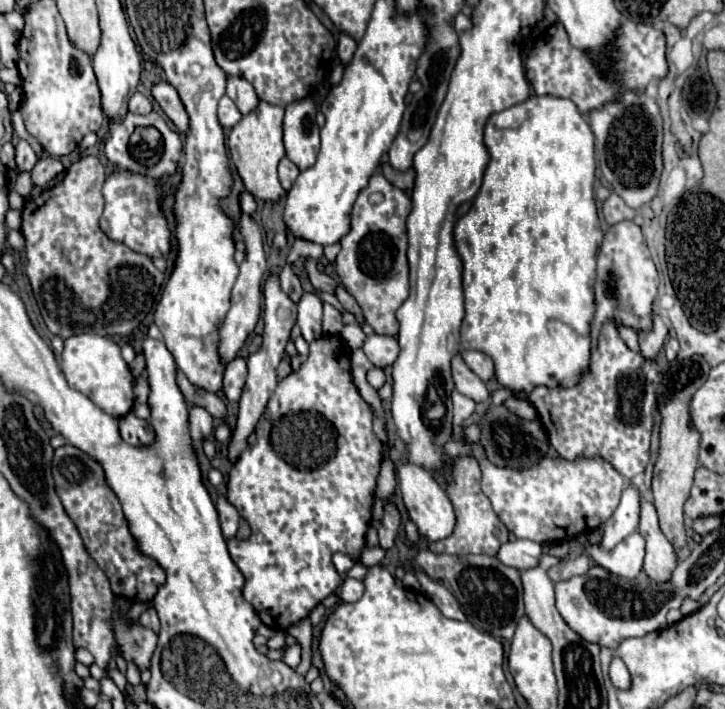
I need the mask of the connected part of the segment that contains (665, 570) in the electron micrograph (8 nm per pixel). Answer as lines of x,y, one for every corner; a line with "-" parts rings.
642,499
642,513
640,513
640,535
646,539
646,559
644,559
644,573
654,579
656,583
666,583
676,569
676,553
672,543
664,537
658,527
658,515
652,503

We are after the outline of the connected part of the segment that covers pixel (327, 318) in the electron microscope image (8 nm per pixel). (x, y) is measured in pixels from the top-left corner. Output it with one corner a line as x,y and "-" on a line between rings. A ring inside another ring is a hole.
324,305
324,333
326,335
338,335
342,331
342,315
332,305

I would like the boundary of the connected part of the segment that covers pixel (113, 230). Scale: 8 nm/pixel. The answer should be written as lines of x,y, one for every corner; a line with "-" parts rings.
114,171
114,173
106,175
102,193
104,193
106,205
104,205
104,213
100,217
100,227
112,241
124,243
132,251
148,255
152,259
166,257
170,253
172,231
160,209
162,199
164,199
160,181
156,181
148,175
132,173
132,171

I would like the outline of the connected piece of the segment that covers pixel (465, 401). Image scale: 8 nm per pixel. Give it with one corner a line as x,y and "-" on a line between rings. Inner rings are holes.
458,391
452,393
452,403
454,403
454,407
452,407
452,411
454,411
454,423
456,423
456,427
460,427
474,413
476,403
472,399
460,395

